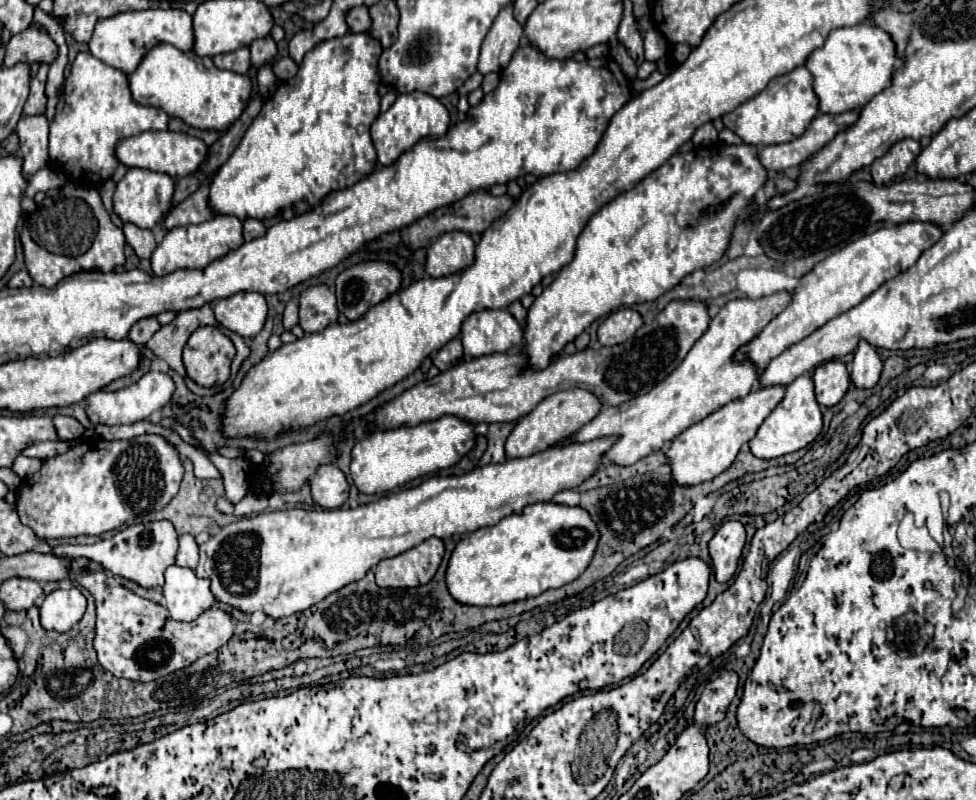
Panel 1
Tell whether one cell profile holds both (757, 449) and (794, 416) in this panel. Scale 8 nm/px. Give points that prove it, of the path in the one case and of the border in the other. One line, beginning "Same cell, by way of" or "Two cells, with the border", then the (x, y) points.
Same cell, by way of (772, 440)

